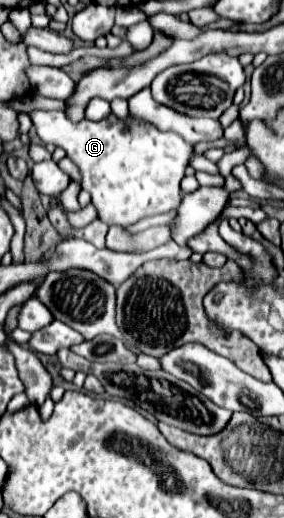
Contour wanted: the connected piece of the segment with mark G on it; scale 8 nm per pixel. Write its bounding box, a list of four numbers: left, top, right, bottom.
[29,111,195,225]

